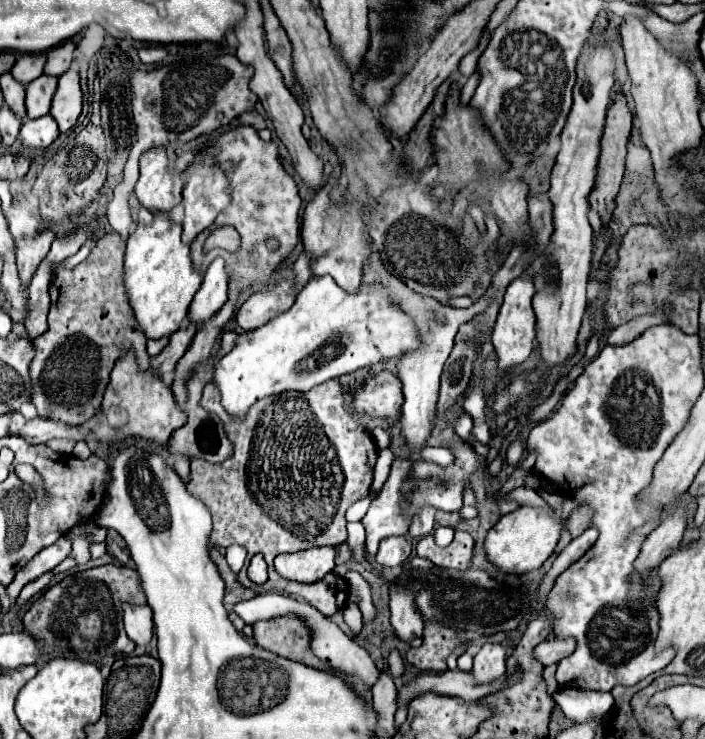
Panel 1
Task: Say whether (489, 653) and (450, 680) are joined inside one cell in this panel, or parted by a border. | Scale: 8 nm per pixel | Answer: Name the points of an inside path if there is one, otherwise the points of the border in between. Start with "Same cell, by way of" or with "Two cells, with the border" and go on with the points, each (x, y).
Two cells, with the border (473, 652), (472, 672), (479, 683), (492, 682), (492, 680), (496, 680), (496, 678), (500, 678), (500, 676), (507, 673)

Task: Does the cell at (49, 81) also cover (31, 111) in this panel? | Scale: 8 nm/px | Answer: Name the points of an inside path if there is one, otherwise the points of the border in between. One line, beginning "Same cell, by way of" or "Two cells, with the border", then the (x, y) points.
Same cell, by way of (46, 97), (36, 109)

